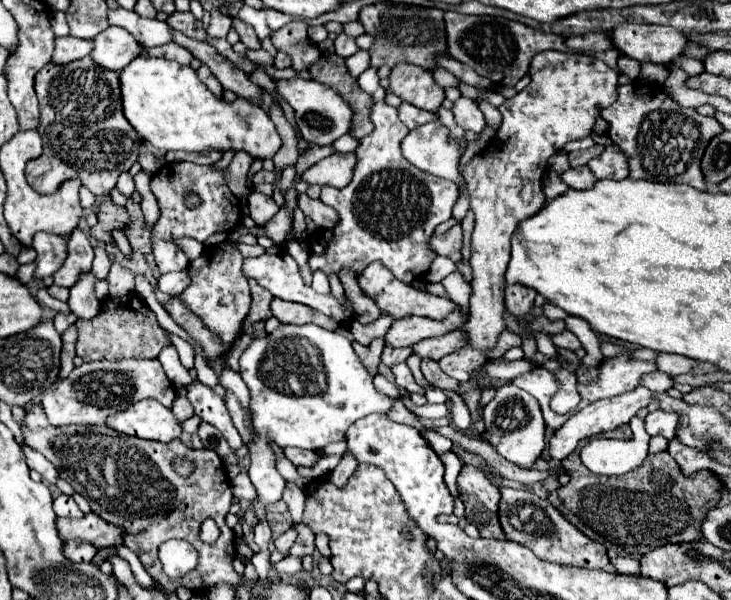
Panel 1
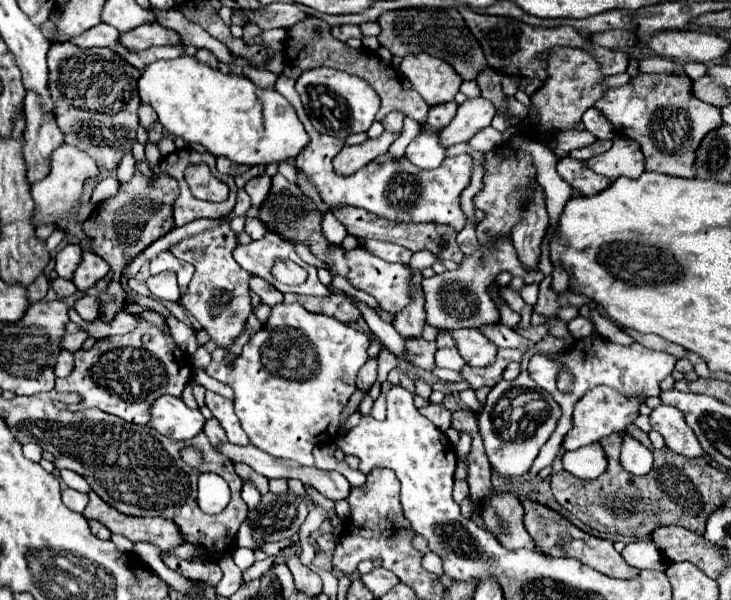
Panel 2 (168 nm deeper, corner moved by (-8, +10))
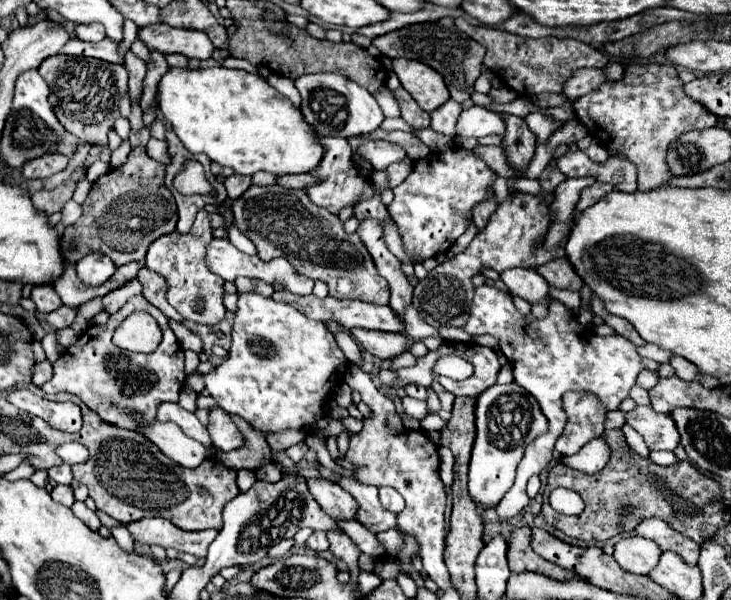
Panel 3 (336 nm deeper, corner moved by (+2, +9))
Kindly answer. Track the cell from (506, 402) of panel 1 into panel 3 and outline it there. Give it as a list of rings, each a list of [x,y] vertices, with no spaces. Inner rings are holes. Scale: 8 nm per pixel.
[[[493,385],[477,397],[477,437],[469,463],[469,495],[477,507],[495,507],[511,489],[515,469],[523,457],[525,445],[547,431],[547,419],[539,403],[519,385]]]

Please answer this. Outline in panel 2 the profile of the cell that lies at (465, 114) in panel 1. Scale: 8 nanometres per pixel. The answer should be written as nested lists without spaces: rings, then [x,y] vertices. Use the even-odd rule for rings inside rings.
[[[483,96],[465,100],[459,106],[451,124],[443,130],[441,144],[453,146],[459,142],[467,142],[475,132],[479,132],[481,128],[491,124],[493,114],[495,114],[495,106],[491,104],[491,100],[483,100]]]

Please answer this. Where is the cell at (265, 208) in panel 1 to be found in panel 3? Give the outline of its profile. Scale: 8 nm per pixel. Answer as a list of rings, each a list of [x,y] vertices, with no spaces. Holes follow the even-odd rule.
[[[231,175],[231,177],[225,179],[225,187],[227,187],[229,199],[237,199],[237,197],[241,197],[251,187],[251,177]]]

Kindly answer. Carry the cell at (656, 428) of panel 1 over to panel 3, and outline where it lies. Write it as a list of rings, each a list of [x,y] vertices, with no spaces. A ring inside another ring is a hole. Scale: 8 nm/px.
[[[635,407],[625,415],[627,425],[631,425],[647,443],[647,447],[653,449],[665,449],[673,451],[679,445],[679,433],[675,427],[675,421],[669,415],[657,413],[651,407]]]

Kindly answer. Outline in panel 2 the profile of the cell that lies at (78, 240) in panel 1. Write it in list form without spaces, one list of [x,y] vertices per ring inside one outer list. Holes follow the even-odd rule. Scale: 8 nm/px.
[[[83,250],[83,258],[81,258],[81,264],[77,266],[75,274],[73,274],[73,284],[85,292],[89,290],[97,280],[101,280],[107,272],[109,272],[109,264],[99,258],[97,254],[89,252],[89,250]]]

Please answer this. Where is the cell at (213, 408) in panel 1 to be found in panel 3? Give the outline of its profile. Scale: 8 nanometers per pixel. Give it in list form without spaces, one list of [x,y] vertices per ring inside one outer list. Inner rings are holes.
[[[215,407],[211,409],[209,415],[209,425],[207,425],[209,433],[211,433],[211,441],[219,451],[233,451],[233,449],[241,449],[245,439],[239,433],[239,429],[235,427],[235,423],[231,421],[231,417],[221,409]]]

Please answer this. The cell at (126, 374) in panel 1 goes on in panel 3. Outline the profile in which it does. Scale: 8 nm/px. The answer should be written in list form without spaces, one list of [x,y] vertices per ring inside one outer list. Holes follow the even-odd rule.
[[[143,295],[131,297],[121,311],[109,317],[105,325],[93,325],[89,327],[75,345],[71,345],[55,363],[53,363],[53,379],[47,381],[41,389],[45,393],[73,393],[77,395],[91,411],[95,411],[103,421],[115,425],[115,427],[125,427],[125,429],[137,429],[133,421],[127,417],[127,411],[137,411],[141,413],[147,421],[155,419],[157,405],[163,401],[177,403],[179,391],[185,383],[185,373],[183,373],[183,349],[175,337],[175,333],[169,327],[167,317],[157,311],[151,303],[145,301]],[[133,311],[147,311],[149,315],[155,317],[163,331],[163,341],[159,349],[151,355],[143,353],[129,353],[111,343],[113,331],[121,325],[121,321],[133,313]]]

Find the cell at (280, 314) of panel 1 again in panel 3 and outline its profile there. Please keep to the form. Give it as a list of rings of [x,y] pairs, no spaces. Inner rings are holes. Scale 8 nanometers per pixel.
[[[277,291],[271,295],[271,299],[293,305],[297,311],[301,311],[309,319],[335,321],[335,323],[343,325],[345,329],[361,327],[361,329],[377,329],[377,331],[391,331],[391,333],[403,333],[403,329],[405,329],[405,321],[401,317],[397,317],[397,313],[393,313],[393,309],[389,309],[389,305],[373,305],[373,303],[365,303],[365,301],[337,301],[333,297],[317,299],[315,295],[299,297],[299,295],[293,295],[289,291]]]

